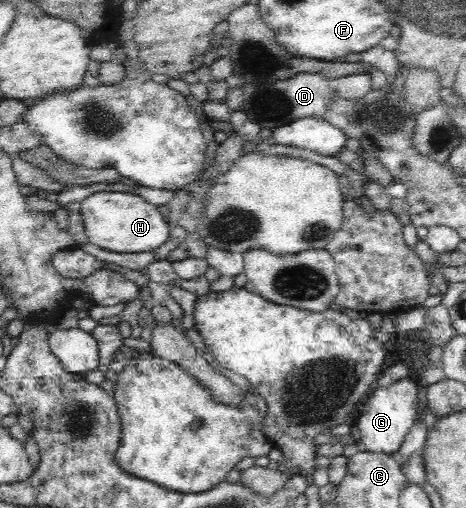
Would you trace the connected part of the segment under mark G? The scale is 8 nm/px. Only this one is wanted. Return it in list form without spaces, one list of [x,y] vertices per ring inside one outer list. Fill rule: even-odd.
[[[410,376],[401,378],[385,388],[374,387],[354,424],[358,426],[360,441],[355,443],[359,450],[396,455],[408,431],[418,418],[418,383]]]

